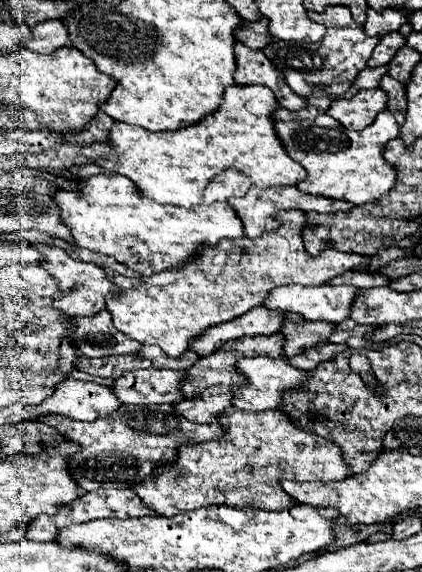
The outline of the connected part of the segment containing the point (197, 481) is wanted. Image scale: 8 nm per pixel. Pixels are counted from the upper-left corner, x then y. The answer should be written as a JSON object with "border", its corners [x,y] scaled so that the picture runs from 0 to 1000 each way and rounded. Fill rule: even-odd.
{"border":[[[536,717],[517,738],[540,745],[540,759],[531,766],[431,780],[412,811],[374,815],[336,846],[318,850],[318,860],[351,888],[384,902],[412,902],[493,881],[678,892],[706,878],[668,857],[664,839],[787,843],[834,832],[834,822],[825,822],[815,797],[791,773],[706,748],[668,717]]]}

